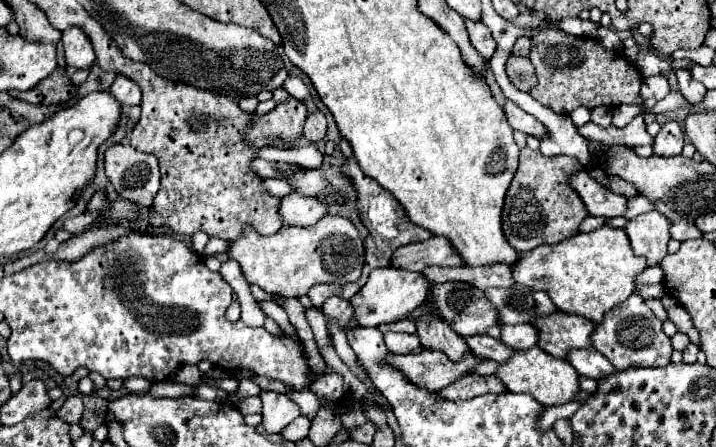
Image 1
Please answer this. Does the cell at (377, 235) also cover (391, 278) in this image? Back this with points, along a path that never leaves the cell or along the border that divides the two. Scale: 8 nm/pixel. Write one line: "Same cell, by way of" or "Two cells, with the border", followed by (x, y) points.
Two cells, with the border (349, 300), (364, 287), (370, 273), (374, 269), (391, 266)

